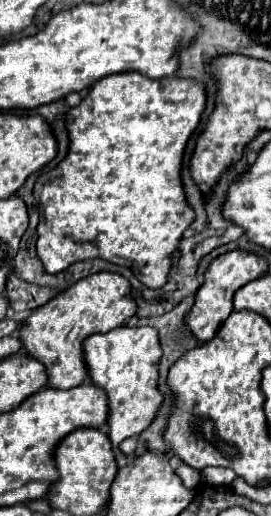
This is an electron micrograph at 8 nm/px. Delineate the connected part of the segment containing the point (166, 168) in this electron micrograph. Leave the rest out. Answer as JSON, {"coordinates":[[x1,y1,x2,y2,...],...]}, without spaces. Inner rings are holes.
{"coordinates":[[124,72,124,76,108,76,100,82,96,82,88,90,88,94,82,98,82,102,68,110,68,114,66,114,66,130,68,130,68,138,70,138,68,154,56,168,52,168,50,172,40,174,36,178,36,184,34,184,34,198,36,198,36,202,42,210,40,212,40,222,38,222,38,228,36,228,36,234,38,234,36,252,38,252,38,258,42,260,44,268,50,274,58,274,74,262,102,258,102,260,108,260,112,264,130,268,134,272,134,276,146,288,154,290,154,288,160,288,166,282,166,276,172,268,170,254,176,250,176,246,180,242,180,236,194,220,194,212,192,212,192,208,188,206,188,202,184,198,184,190,182,190,182,182,180,182,180,164,182,164,184,146,186,146,190,134,198,126,204,104,206,104,206,92,204,92,204,84,198,82,198,80,186,80,186,78,178,78,178,76,170,76,170,78,164,78,164,80,144,80,144,76,136,76,134,72]]}

